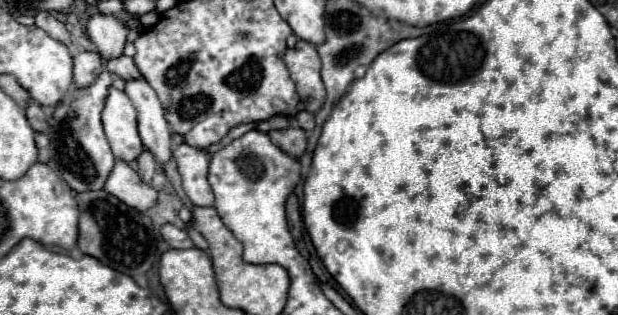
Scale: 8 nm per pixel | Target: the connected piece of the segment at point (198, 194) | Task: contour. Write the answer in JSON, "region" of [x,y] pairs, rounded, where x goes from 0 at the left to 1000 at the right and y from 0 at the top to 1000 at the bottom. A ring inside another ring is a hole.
{"region":[[[291,457],[282,470],[282,508],[288,521],[288,546],[294,559],[294,597],[304,622],[304,635],[314,654],[343,654],[346,616],[333,571],[337,521],[340,521],[340,483],[311,470],[304,457]]]}

